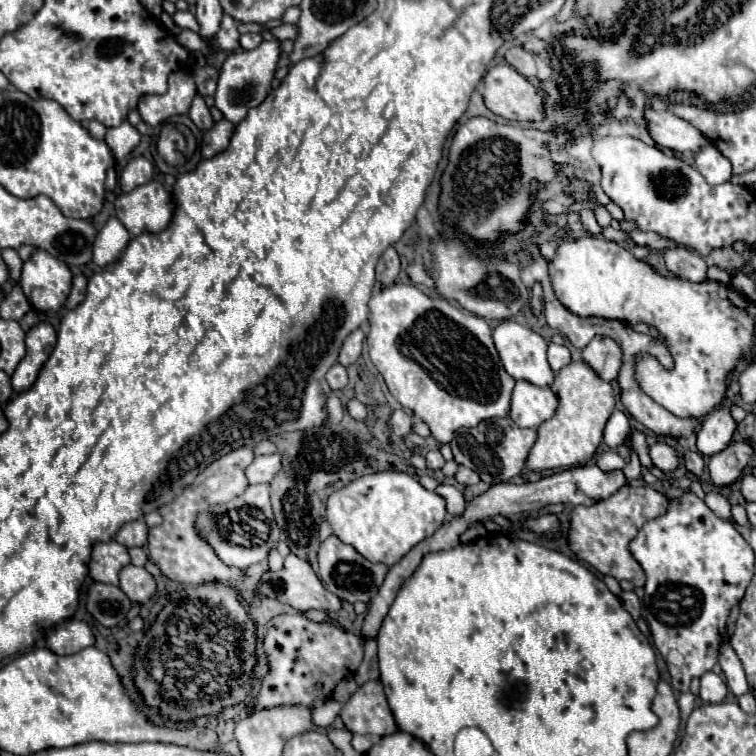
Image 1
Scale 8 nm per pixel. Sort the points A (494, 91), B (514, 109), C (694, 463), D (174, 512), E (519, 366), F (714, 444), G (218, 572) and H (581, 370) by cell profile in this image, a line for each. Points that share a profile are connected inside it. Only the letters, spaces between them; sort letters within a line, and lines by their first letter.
A B
C
D G
E
F
H

